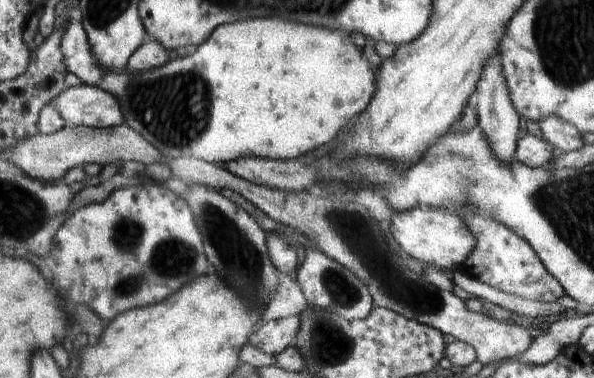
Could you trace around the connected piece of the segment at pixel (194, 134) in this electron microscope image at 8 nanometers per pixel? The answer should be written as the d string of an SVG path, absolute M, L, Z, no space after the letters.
M75 16L66 21L60 51L66 71L77 75L82 83L110 91L118 99L125 123L166 159L194 157L222 168L246 155L296 159L332 141L366 109L374 93L374 73L348 37L350 34L340 31L306 27L282 19L244 19L216 27L202 45L162 67L142 73L132 73L126 68L104 71L90 53L86 31Z

